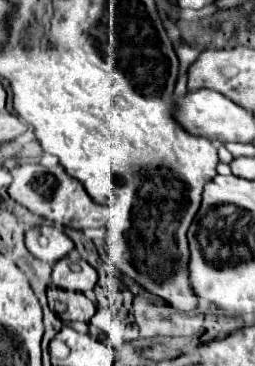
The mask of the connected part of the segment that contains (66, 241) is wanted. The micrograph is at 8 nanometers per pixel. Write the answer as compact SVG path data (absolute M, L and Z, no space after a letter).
M49 224L25 230L25 246L35 258L49 264L55 264L75 248L73 240L63 232L61 226L49 226Z

